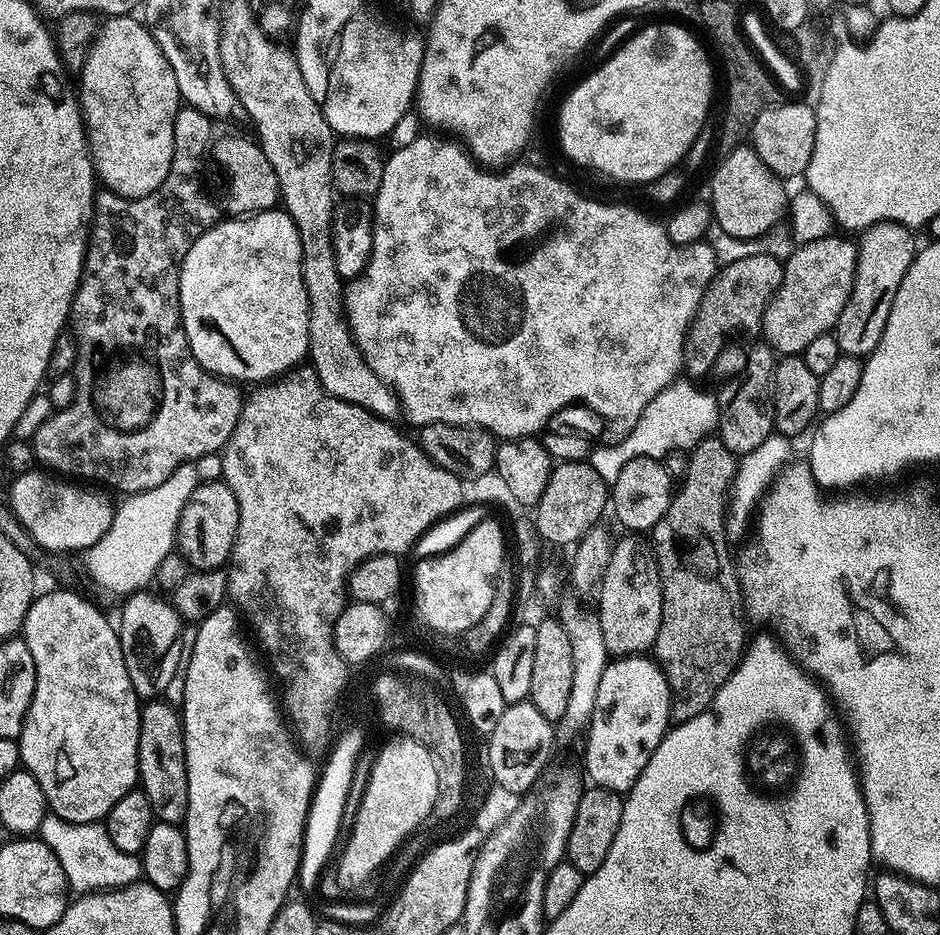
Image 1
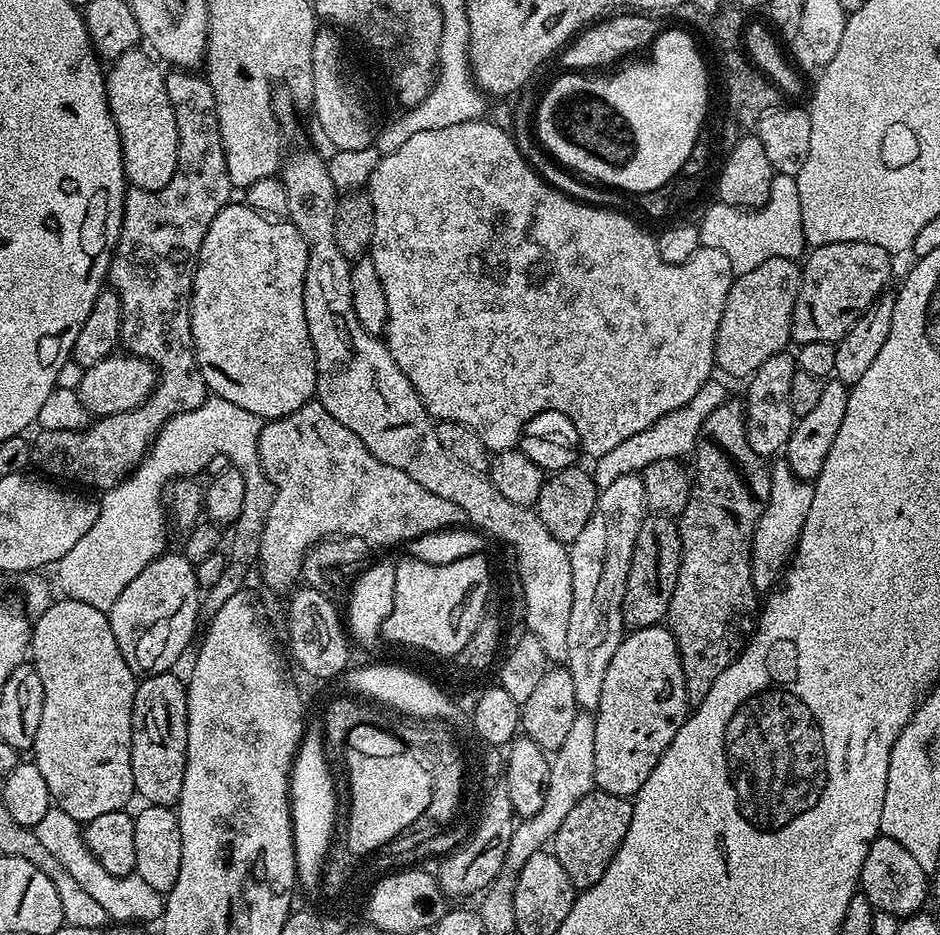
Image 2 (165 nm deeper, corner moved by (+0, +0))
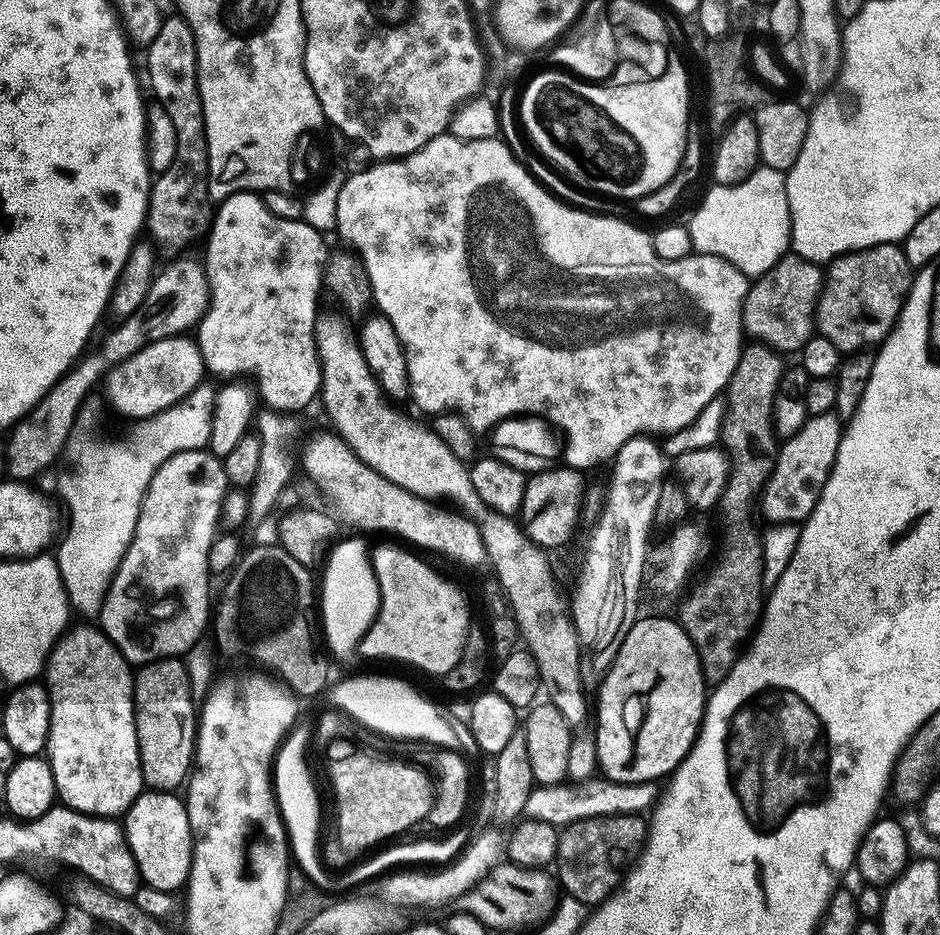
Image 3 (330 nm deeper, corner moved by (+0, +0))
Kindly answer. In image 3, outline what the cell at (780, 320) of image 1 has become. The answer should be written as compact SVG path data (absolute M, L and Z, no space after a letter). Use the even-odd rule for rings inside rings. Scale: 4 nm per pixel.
M899 243L879 244L837 256L827 265L824 286L816 299L815 331L830 338L841 354L872 346L868 344L879 345L895 326L913 279L914 269L906 262L906 254Z

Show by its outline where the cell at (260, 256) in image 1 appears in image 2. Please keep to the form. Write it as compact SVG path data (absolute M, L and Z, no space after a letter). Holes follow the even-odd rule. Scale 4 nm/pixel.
M229 203L214 218L206 238L202 242L200 258L196 261L196 270L192 277L192 302L190 319L192 322L192 347L196 350L196 360L200 364L202 378L208 384L209 393L234 403L244 410L252 411L264 422L276 420L286 414L294 414L302 405L309 403L316 395L316 355L310 342L310 334L306 326L306 310L304 309L304 279L306 278L306 262L308 251L306 242L302 242L302 234L287 219L269 218L255 212L247 203Z

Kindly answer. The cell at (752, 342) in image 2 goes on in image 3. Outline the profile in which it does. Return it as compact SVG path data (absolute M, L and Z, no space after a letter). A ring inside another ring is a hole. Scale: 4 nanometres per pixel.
M785 254L766 274L755 277L751 281L744 299L744 330L753 341L766 344L781 354L799 353L802 346L814 334L816 318L816 299L820 297L820 289L824 286L824 272L821 265L810 262L795 254Z

